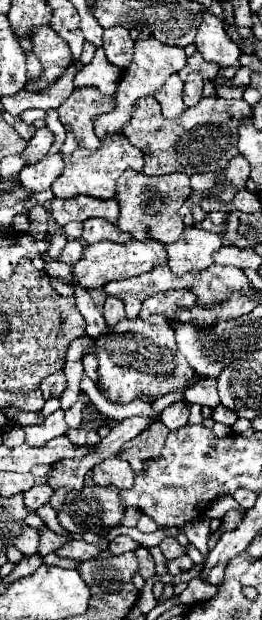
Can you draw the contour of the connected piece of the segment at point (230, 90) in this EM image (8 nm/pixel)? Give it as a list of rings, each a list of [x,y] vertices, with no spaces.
[[[216,85],[218,97],[224,97],[224,99],[242,99],[244,91],[246,91],[246,87],[242,87],[242,85],[238,85],[238,87],[218,87]]]

